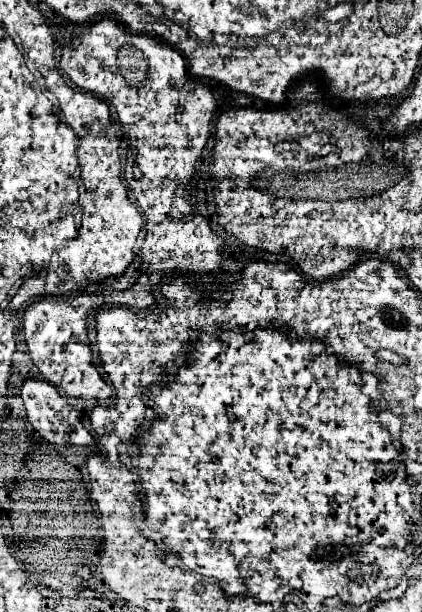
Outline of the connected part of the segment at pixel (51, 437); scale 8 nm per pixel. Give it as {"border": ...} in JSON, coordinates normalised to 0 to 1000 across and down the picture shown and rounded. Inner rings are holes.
{"border":[[[64,619],[50,636],[50,652],[64,668],[64,685],[78,694],[78,701],[97,711],[97,717],[107,717],[111,724],[126,724],[126,727],[173,727],[173,730],[225,734],[225,724],[211,721],[211,708],[182,681],[182,672],[154,652],[145,652],[135,632],[126,632],[111,623]]]}

